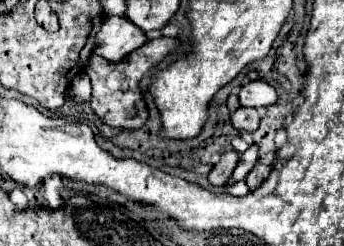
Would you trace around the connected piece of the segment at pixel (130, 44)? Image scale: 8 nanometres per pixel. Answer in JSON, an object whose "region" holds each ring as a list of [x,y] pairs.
{"region":[[[107,16],[101,32],[97,34],[97,44],[93,54],[99,54],[111,62],[119,62],[123,56],[131,54],[135,48],[143,46],[147,36],[125,16]]]}

